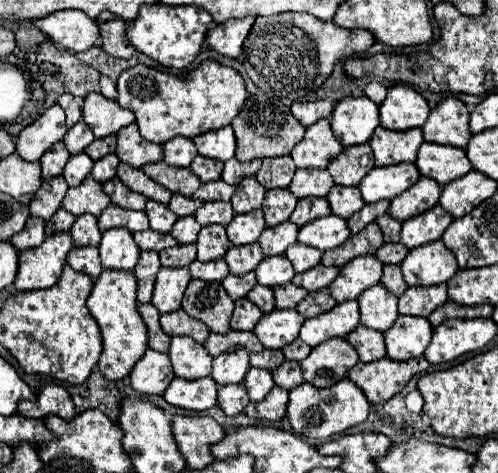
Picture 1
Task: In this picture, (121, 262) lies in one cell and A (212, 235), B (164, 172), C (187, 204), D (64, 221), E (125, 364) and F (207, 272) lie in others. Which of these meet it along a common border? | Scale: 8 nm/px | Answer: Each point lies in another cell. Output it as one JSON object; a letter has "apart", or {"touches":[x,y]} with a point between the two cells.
{"A":"apart","B":"apart","C":"apart","D":"apart","E":{"touches":[118,269]},"F":"apart"}

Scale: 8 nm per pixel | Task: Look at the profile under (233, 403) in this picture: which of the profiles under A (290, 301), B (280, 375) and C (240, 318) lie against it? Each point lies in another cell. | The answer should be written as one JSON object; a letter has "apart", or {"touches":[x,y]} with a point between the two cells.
{"A":"apart","B":"apart","C":"apart"}

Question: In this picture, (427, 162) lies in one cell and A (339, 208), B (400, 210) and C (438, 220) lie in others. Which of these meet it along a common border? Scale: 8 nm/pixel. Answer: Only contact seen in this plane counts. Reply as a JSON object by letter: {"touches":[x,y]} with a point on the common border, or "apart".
{"A":"apart","B":{"touches":[432,179]},"C":"apart"}

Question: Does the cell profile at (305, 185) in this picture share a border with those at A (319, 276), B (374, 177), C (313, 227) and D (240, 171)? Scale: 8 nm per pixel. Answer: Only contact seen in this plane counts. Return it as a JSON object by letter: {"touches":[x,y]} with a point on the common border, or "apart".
{"A":"apart","B":"apart","C":"apart","D":"apart"}

